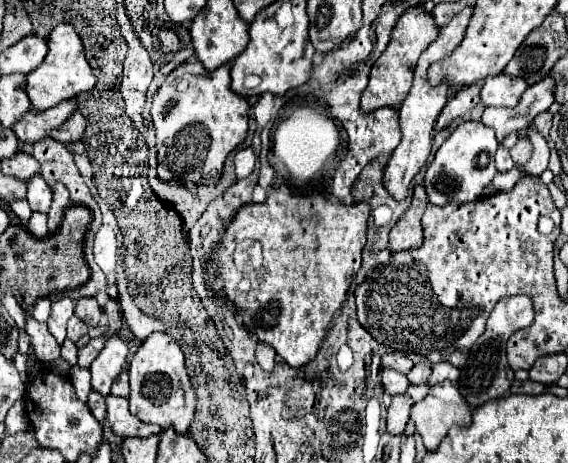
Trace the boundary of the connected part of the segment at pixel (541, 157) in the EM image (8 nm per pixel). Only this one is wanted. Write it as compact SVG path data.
M528 127L528 133L530 133L530 141L534 145L534 153L528 159L528 163L524 165L524 169L528 173L532 173L532 175L540 175L548 167L550 151L548 151L548 145L546 145L546 141L544 141L544 137L540 133L536 133L532 127Z

